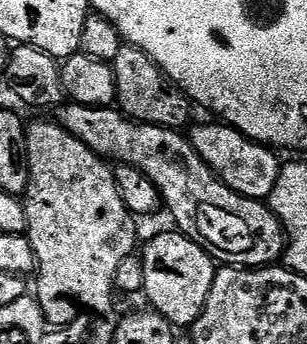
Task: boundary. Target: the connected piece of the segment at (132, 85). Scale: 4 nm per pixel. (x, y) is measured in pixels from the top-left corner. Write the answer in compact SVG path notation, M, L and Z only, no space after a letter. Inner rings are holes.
M126 44L111 64L116 73L116 102L129 118L178 131L183 131L193 121L192 99L145 50Z

